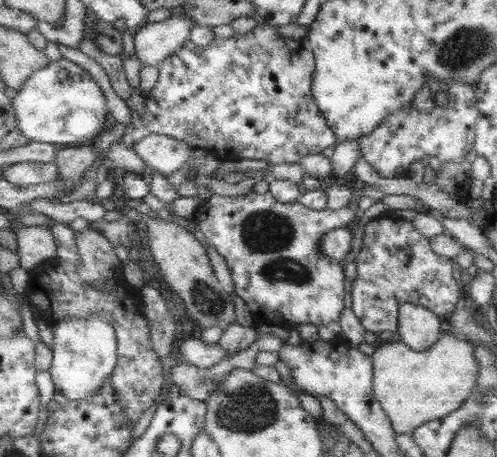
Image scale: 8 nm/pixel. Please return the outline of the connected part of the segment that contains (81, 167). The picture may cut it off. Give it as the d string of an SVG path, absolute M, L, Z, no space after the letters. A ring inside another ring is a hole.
M82 144L59 150L54 158L54 164L59 165L59 180L77 184L87 168L99 157L96 149L91 150L89 146Z

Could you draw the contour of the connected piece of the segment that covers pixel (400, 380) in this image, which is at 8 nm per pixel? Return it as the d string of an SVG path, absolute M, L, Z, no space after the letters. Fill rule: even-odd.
M456 331L440 332L437 341L429 349L421 352L411 350L403 342L393 339L376 348L370 357L371 367L373 367L371 387L374 398L381 403L381 408L385 411L395 433L411 434L413 429L425 421L446 416L457 407L461 407L467 398L477 392L475 378L476 373L479 372L479 365L475 363L473 357L473 345Z

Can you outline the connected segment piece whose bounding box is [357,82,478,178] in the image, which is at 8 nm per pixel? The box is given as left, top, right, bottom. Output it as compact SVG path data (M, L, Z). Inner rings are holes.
M453 82L453 84L447 84L444 90L447 94L447 104L444 107L435 105L431 112L425 113L415 110L412 105L410 108L390 113L379 127L357 138L363 160L369 163L380 176L384 178L404 176L413 161L425 162L430 157L436 157L441 163L458 162L474 146L474 127L478 116L475 109L474 88L463 82Z

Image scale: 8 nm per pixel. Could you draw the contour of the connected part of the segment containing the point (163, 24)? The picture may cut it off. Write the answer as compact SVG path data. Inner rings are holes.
M187 13L139 27L134 36L135 54L139 62L159 66L189 41L193 28L195 21Z

